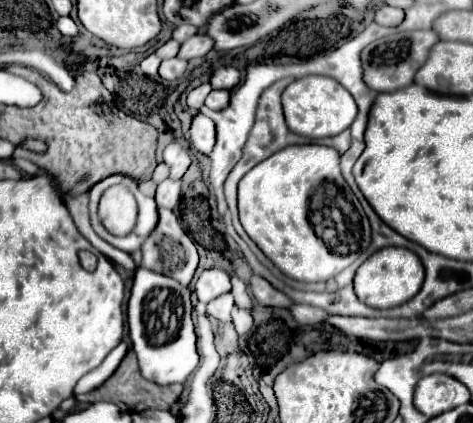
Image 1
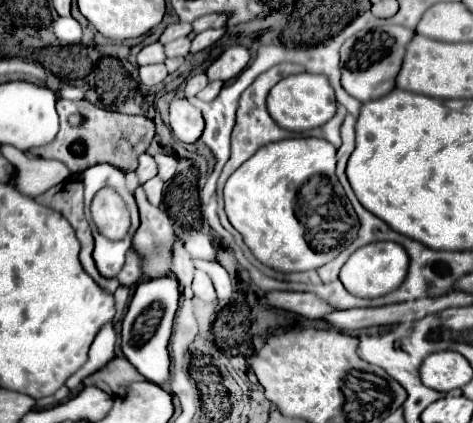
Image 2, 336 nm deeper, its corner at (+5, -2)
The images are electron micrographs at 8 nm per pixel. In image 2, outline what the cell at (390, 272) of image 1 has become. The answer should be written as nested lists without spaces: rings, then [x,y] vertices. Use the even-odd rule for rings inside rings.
[[[377,241],[365,247],[359,247],[343,265],[339,279],[351,295],[373,299],[373,297],[383,297],[395,291],[403,283],[407,269],[409,269],[409,255],[405,253],[401,245],[391,243],[391,241]]]

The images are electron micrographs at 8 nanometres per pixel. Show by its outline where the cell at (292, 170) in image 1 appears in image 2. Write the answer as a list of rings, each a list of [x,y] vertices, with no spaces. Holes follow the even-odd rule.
[[[299,137],[263,147],[227,179],[225,213],[263,265],[283,273],[297,273],[319,269],[337,257],[337,249],[327,253],[313,251],[305,239],[305,225],[295,217],[297,191],[315,175],[325,175],[335,181],[335,147],[325,139]]]

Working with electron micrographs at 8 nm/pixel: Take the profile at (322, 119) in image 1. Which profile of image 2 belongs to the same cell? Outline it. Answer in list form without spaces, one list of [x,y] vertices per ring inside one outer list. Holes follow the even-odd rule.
[[[299,73],[299,75],[291,75],[285,77],[283,81],[279,81],[269,97],[267,97],[267,109],[271,113],[271,117],[287,131],[295,131],[295,133],[303,133],[315,127],[325,125],[337,111],[335,105],[335,93],[333,87],[329,85],[329,81],[325,79],[325,75],[311,75],[311,73]]]

